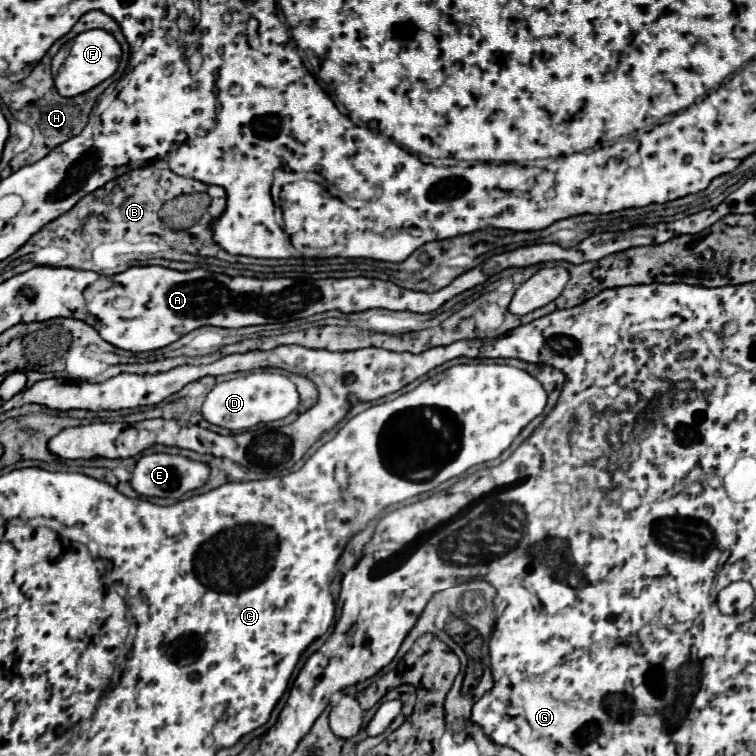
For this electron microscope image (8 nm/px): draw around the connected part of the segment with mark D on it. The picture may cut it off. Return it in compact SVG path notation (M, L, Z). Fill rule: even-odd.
M253 372L247 376L239 376L239 378L217 384L205 398L203 416L211 424L239 432L239 430L253 428L261 422L281 420L287 414L291 414L297 406L299 406L299 392L285 374Z

